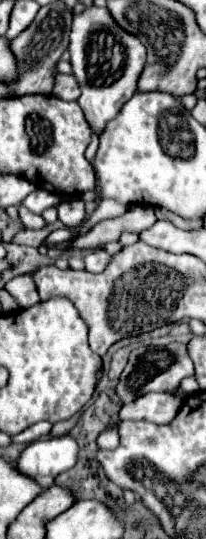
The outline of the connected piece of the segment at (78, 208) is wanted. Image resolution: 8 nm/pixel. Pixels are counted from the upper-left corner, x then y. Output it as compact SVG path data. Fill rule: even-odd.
M64 200L56 206L58 210L58 220L66 224L68 228L76 228L82 224L86 212L84 212L84 202L82 200Z

